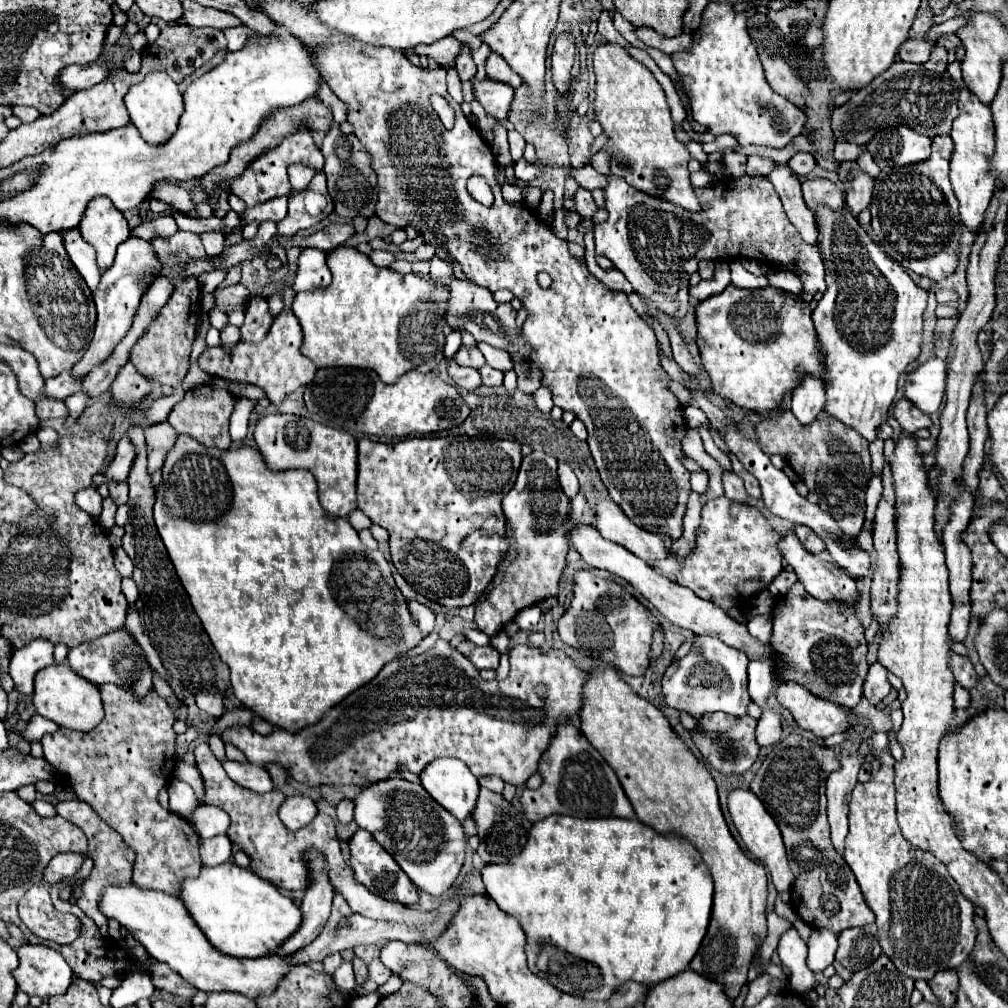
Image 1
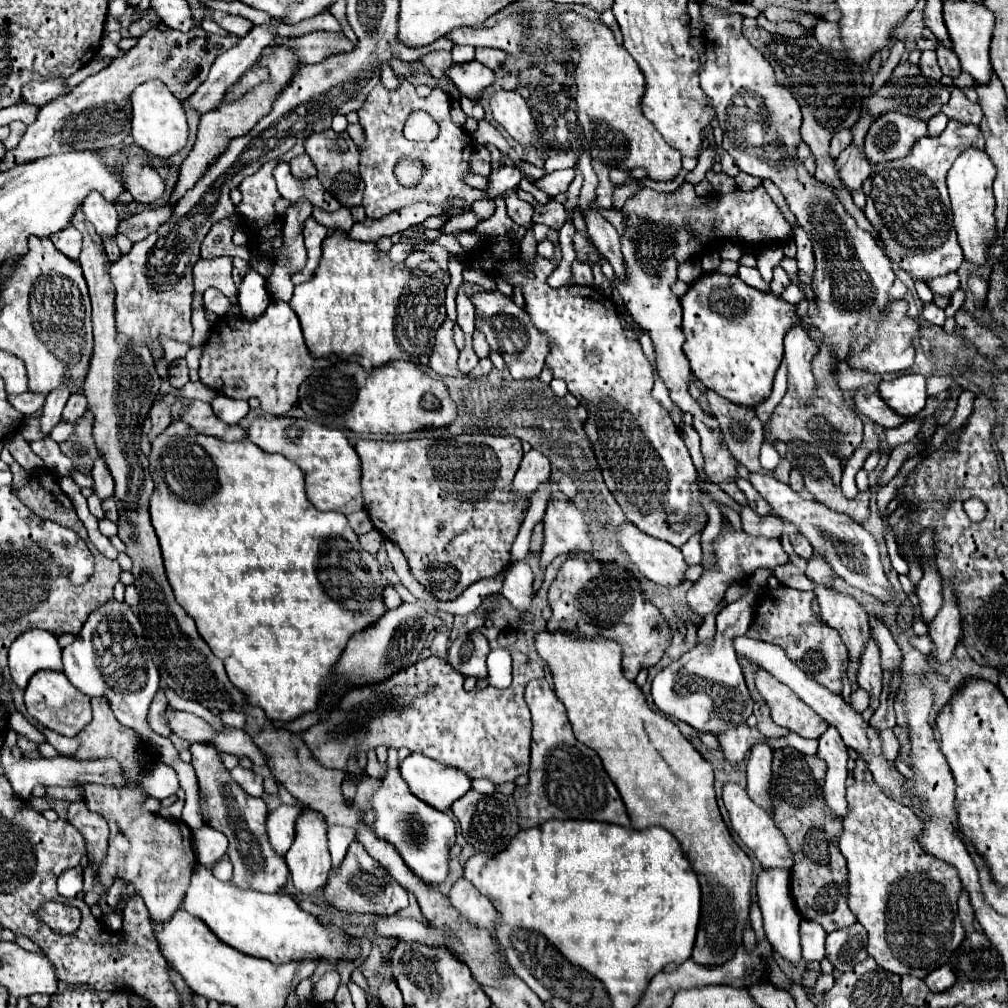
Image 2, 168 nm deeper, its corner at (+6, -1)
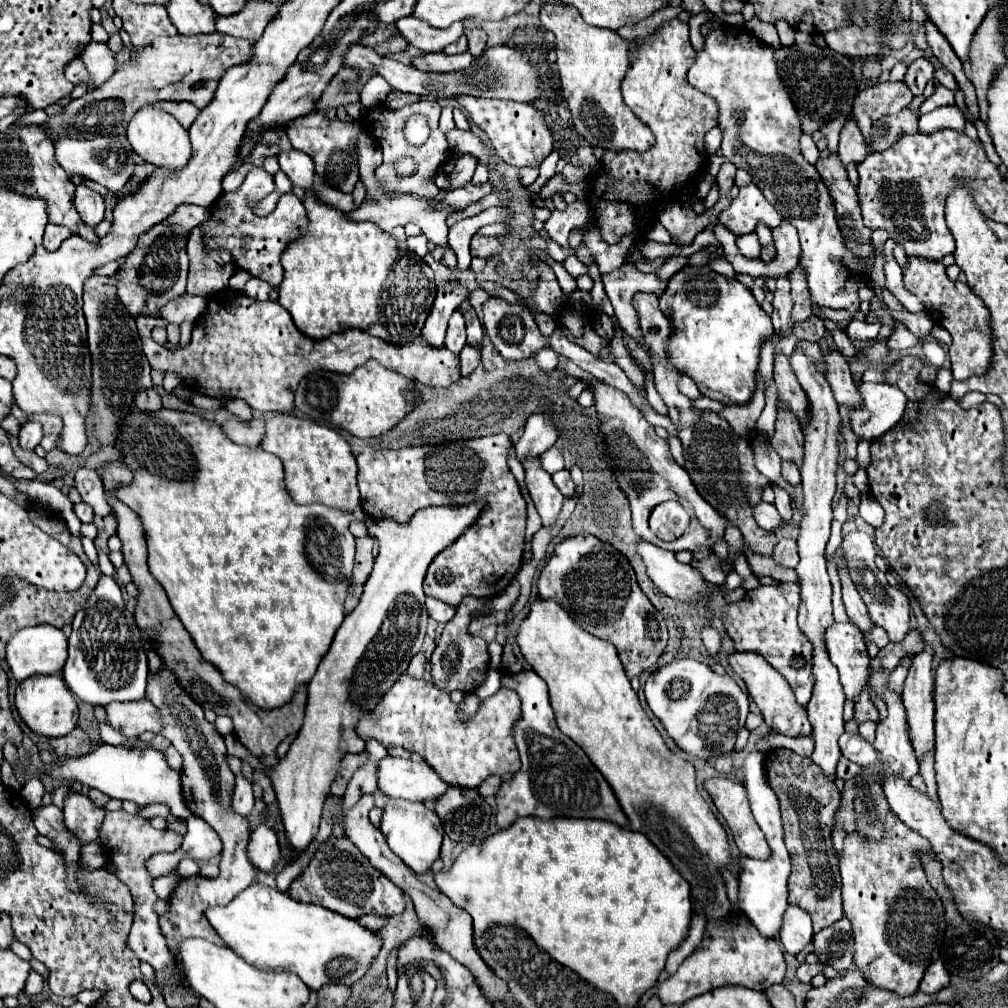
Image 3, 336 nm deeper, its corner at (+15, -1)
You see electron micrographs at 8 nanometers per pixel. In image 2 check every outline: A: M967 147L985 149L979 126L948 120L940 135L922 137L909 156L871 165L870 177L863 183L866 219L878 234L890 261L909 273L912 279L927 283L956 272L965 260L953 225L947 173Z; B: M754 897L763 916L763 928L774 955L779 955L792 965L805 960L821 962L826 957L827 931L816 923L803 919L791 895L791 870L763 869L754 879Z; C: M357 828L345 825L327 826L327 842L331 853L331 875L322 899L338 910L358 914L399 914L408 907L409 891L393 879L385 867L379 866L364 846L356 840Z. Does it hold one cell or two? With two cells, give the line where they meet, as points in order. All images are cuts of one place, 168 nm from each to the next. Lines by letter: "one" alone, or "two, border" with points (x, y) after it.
A: one
B: two, border (803, 919), (798, 927), (801, 957), (803, 959)
C: two, border (355, 840), (347, 847), (347, 851), (340, 864), (333, 869)

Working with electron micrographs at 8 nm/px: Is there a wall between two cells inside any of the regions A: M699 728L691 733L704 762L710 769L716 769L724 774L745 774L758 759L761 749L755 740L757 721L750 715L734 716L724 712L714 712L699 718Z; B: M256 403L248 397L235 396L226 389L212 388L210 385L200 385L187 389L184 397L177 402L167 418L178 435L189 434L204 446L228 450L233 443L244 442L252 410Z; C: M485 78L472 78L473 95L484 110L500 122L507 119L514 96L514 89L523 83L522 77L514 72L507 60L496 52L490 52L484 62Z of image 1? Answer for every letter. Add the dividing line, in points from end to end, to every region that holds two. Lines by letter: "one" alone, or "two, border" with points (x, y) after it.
A: one
B: two, border (235, 396), (234, 405), (228, 418), (229, 435), (233, 442)
C: two, border (487, 76), (500, 79), (513, 89)

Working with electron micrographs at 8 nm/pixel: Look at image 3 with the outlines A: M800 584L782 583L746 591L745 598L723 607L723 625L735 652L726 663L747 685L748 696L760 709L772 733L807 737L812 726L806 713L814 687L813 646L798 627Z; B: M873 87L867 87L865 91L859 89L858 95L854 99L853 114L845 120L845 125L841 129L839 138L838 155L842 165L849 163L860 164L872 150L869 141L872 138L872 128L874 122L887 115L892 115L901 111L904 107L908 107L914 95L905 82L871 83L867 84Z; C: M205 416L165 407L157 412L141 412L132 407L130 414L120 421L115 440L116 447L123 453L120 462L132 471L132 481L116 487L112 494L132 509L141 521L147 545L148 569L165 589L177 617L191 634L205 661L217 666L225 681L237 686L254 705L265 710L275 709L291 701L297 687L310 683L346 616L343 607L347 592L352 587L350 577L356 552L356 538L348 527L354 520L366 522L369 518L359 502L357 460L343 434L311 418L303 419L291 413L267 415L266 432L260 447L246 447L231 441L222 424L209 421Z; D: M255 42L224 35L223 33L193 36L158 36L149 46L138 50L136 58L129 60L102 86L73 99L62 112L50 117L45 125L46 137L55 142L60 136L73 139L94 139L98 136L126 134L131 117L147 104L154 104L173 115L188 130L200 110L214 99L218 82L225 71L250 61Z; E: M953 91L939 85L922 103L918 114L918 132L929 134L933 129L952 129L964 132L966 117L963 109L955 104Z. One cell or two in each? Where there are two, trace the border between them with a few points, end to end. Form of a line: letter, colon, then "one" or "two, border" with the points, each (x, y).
A: two, border (736, 650), (758, 652), (786, 681), (795, 699), (805, 706)
B: two, border (852, 115), (860, 133), (868, 141)
C: two, border (260, 445), (281, 462), (286, 491), (296, 502), (321, 502), (338, 509), (359, 506)
D: two, border (154, 104), (157, 101), (163, 100), (185, 100), (199, 110)
E: two, border (955, 105), (944, 105), (920, 115)

